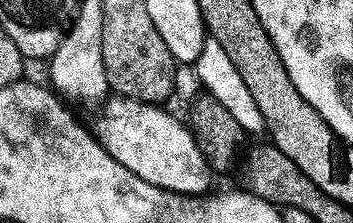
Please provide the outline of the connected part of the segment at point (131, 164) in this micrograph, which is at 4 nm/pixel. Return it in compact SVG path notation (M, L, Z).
M118 95L112 96L105 107L107 110L104 111L103 118L96 123L95 129L93 128L93 136L110 157L117 159L117 163L121 163L121 167L133 171L137 179L145 179L145 183L153 187L168 189L170 193L180 193L182 197L199 199L212 192L213 172L198 146L197 139L184 122L182 125L173 114L166 113L166 108L145 105L142 101L131 101L127 97Z

